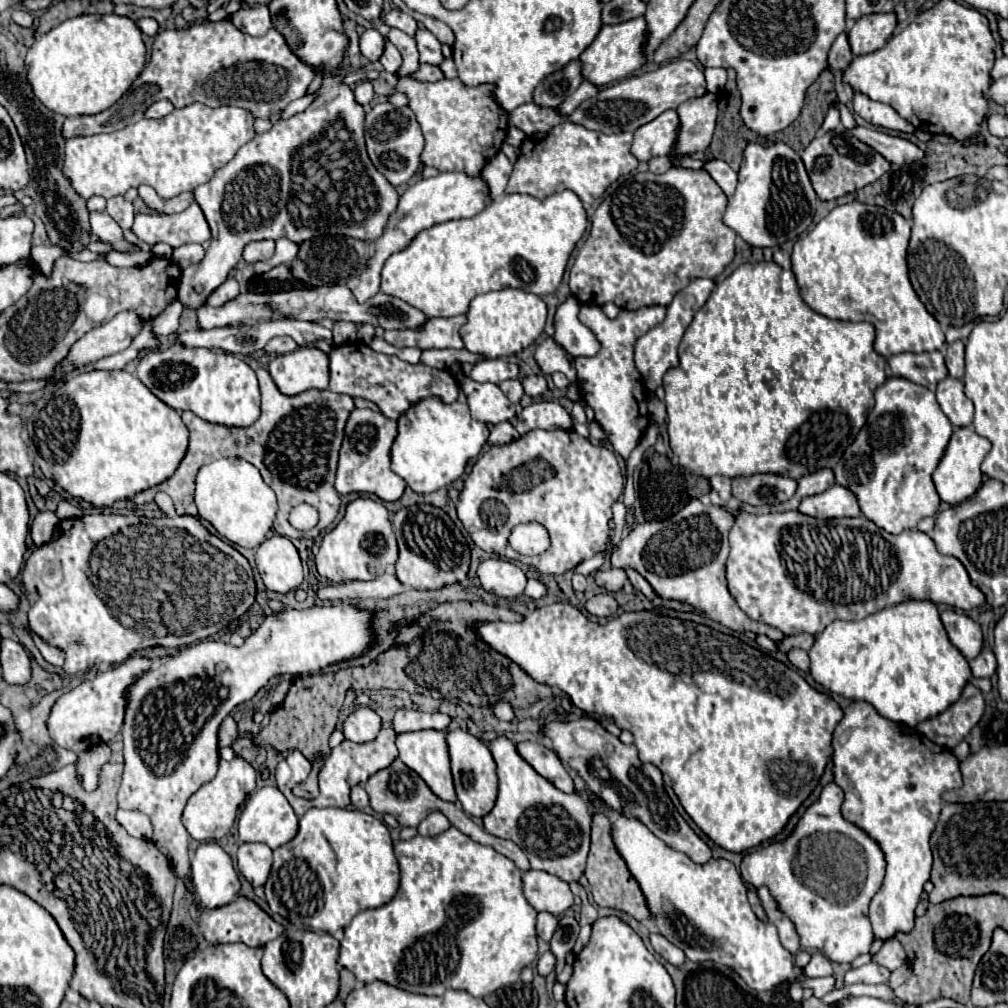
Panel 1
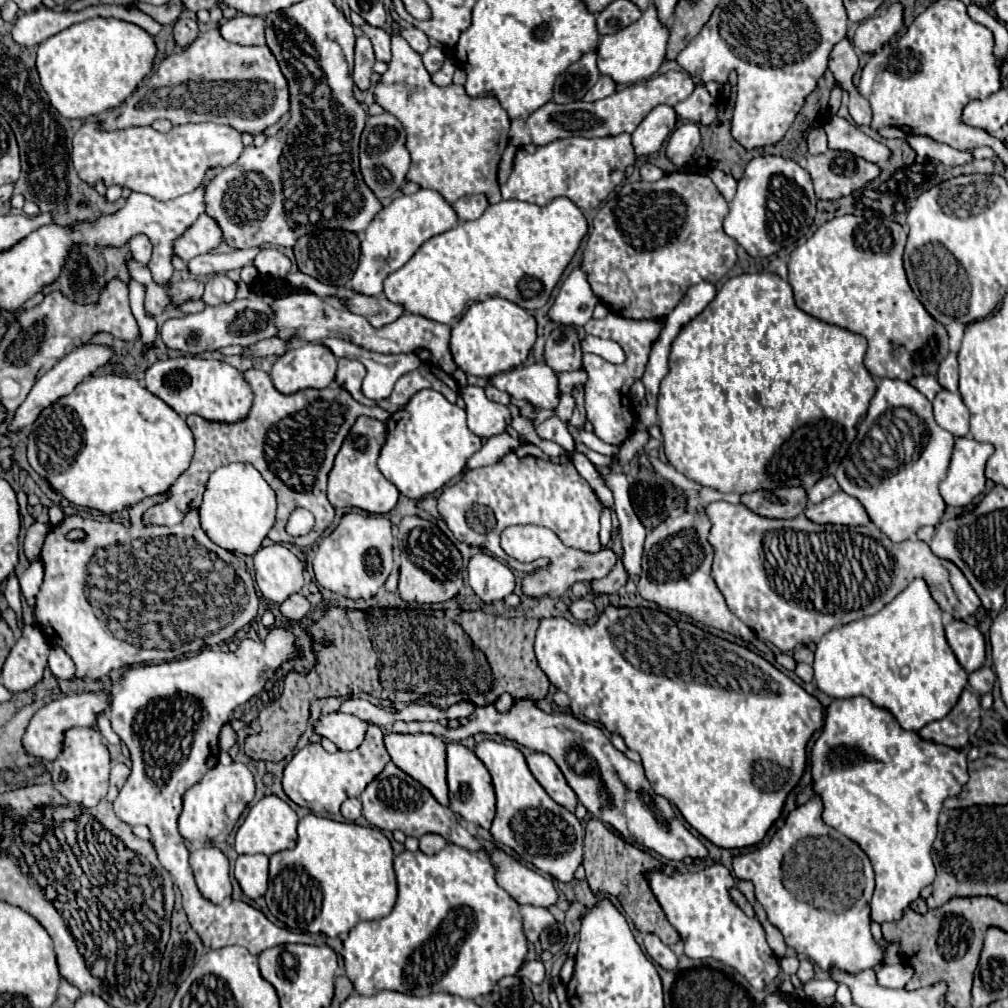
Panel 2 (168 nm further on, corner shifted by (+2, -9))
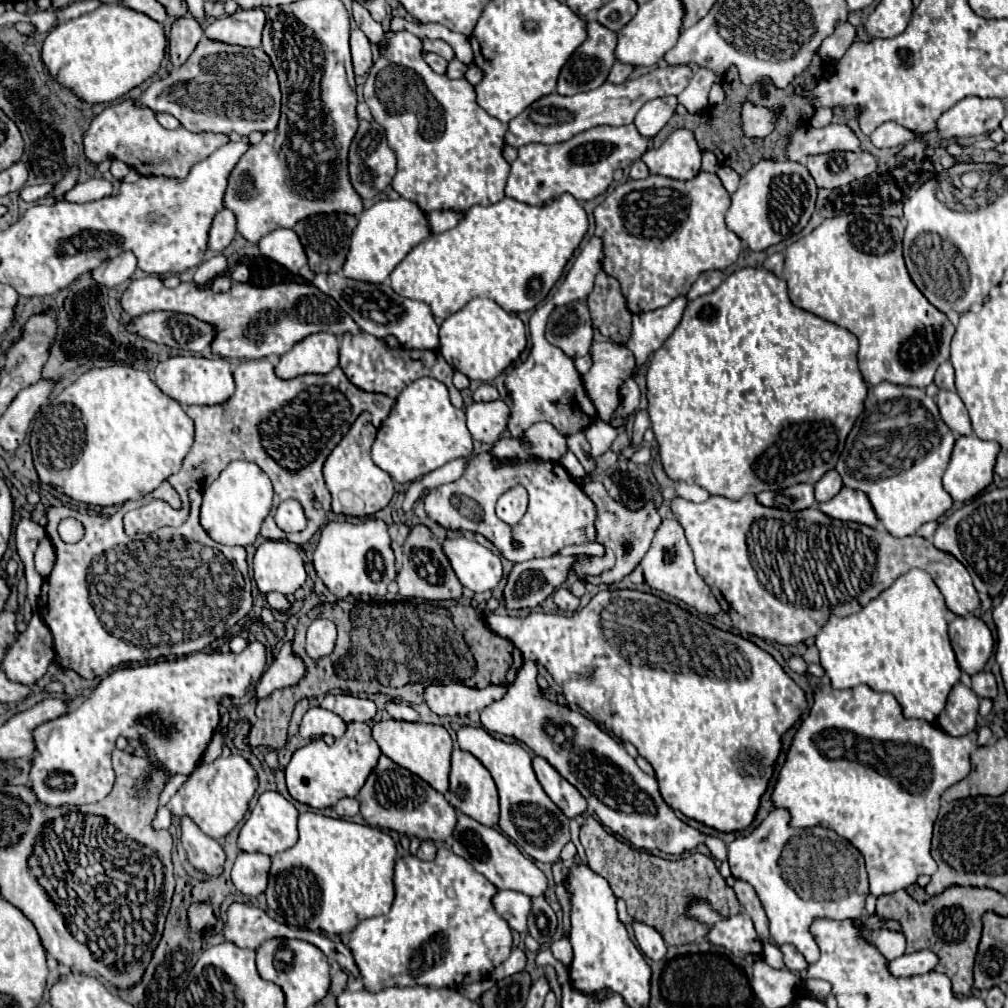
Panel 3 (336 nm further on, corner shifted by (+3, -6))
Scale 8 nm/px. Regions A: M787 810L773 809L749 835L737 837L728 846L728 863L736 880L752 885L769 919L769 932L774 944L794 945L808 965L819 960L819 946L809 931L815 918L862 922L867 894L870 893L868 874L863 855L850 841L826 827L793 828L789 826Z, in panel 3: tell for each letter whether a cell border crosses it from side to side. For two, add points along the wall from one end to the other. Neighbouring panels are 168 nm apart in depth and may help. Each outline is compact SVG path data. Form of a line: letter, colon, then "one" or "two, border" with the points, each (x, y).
A: one

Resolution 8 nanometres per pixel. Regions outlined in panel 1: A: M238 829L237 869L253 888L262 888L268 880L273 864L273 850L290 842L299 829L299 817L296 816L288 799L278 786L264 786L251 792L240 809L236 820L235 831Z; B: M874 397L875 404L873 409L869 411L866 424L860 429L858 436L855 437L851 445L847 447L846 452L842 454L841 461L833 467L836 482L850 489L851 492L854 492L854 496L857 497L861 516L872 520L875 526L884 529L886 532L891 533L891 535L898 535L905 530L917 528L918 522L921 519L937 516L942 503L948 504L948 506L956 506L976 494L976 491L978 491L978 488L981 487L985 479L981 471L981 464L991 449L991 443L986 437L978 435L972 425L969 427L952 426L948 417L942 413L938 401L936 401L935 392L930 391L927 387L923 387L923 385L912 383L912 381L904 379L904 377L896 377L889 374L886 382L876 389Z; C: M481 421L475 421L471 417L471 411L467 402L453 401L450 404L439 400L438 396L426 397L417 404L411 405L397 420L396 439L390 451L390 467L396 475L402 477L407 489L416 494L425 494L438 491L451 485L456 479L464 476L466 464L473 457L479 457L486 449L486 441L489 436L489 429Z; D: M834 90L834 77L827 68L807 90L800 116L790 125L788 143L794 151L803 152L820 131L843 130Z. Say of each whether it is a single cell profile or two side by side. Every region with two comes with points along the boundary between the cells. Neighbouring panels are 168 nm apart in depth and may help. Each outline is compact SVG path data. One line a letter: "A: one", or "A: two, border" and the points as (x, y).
A: two, border (240, 842), (263, 842), (272, 850)
B: two, border (953, 426), (952, 434), (945, 450), (931, 474), (935, 490), (942, 502)
C: one
D: two, border (836, 103), (833, 103), (823, 116), (821, 130)

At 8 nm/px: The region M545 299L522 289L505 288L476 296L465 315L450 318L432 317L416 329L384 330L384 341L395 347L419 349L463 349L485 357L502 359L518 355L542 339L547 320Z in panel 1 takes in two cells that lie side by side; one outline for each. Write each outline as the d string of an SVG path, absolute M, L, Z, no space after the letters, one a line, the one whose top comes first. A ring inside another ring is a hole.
M505 288L476 296L466 313L466 323L460 328L464 348L485 360L518 355L528 346L542 339L547 320L545 299L522 289Z
M465 315L450 318L432 317L416 329L384 330L384 341L395 347L419 349L463 349L460 328L466 323Z

